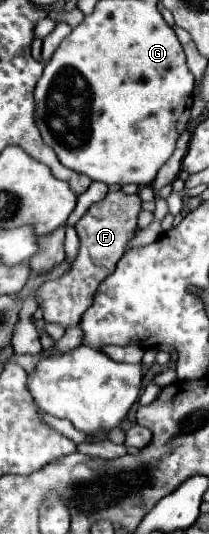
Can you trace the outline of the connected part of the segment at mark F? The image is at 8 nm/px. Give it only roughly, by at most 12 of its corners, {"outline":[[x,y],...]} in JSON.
{"outline":[[108,192],[76,224],[70,272],[36,290],[76,326],[136,232],[140,196]]}

